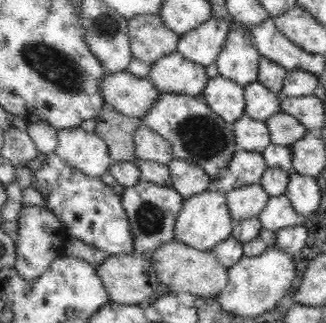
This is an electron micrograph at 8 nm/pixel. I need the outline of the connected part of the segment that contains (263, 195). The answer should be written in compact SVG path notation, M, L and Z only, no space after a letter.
M259 183L246 185L226 193L227 206L234 221L258 217L270 198L271 196Z

